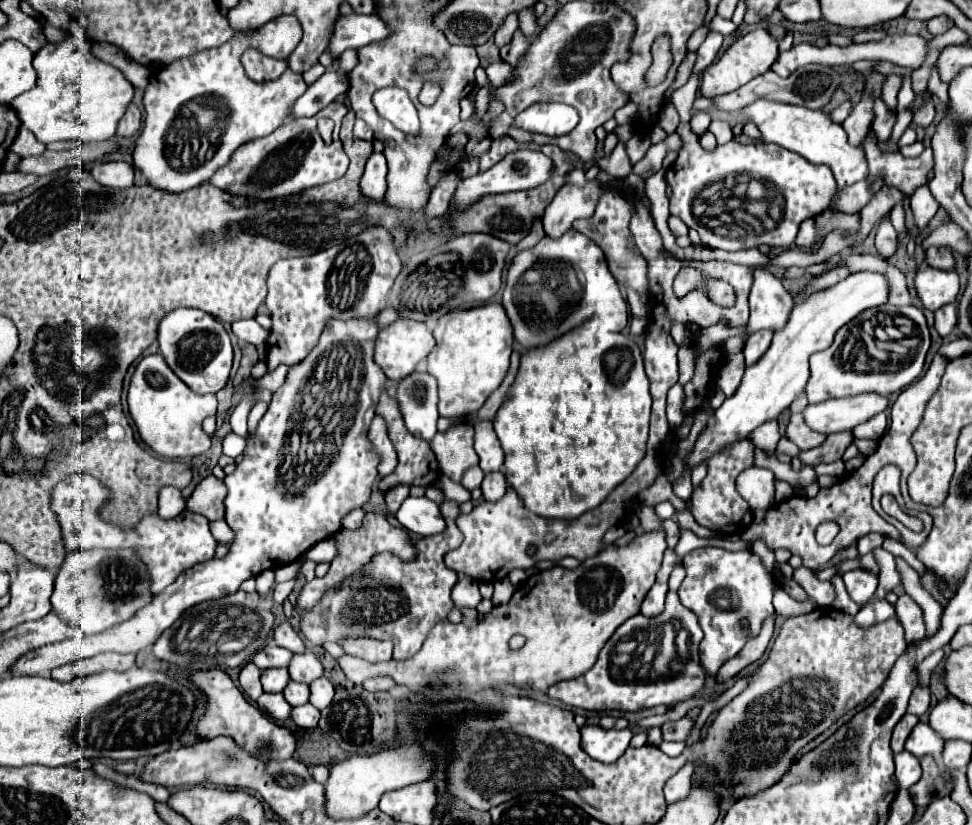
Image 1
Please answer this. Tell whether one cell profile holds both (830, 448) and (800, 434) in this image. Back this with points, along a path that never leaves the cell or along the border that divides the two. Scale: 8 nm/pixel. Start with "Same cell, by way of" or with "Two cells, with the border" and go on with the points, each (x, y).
Two cells, with the border (801, 451), (817, 448), (818, 446), (820, 446), (820, 444), (822, 444), (822, 442), (824, 442), (824, 440), (826, 439), (826, 435)

